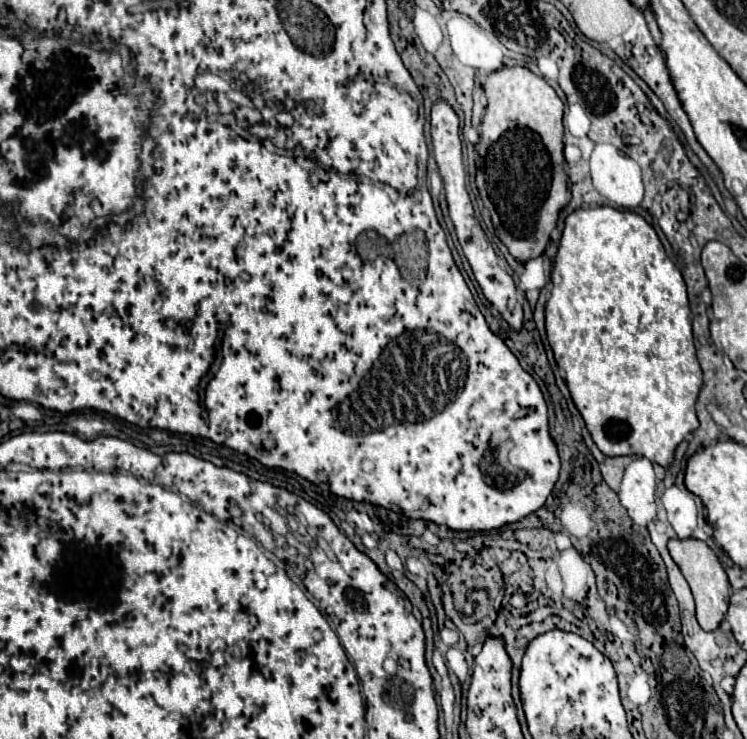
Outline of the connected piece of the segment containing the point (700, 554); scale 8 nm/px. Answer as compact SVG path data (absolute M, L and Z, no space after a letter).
M687 538L687 540L671 540L669 542L669 552L671 558L675 560L675 564L679 566L679 570L683 572L685 580L691 586L691 592L695 596L695 604L697 604L697 622L705 632L711 632L715 628L719 628L721 620L727 614L727 606L729 606L729 594L731 594L731 586L727 580L727 574L719 562L719 558L715 556L715 552L701 540L695 538Z

